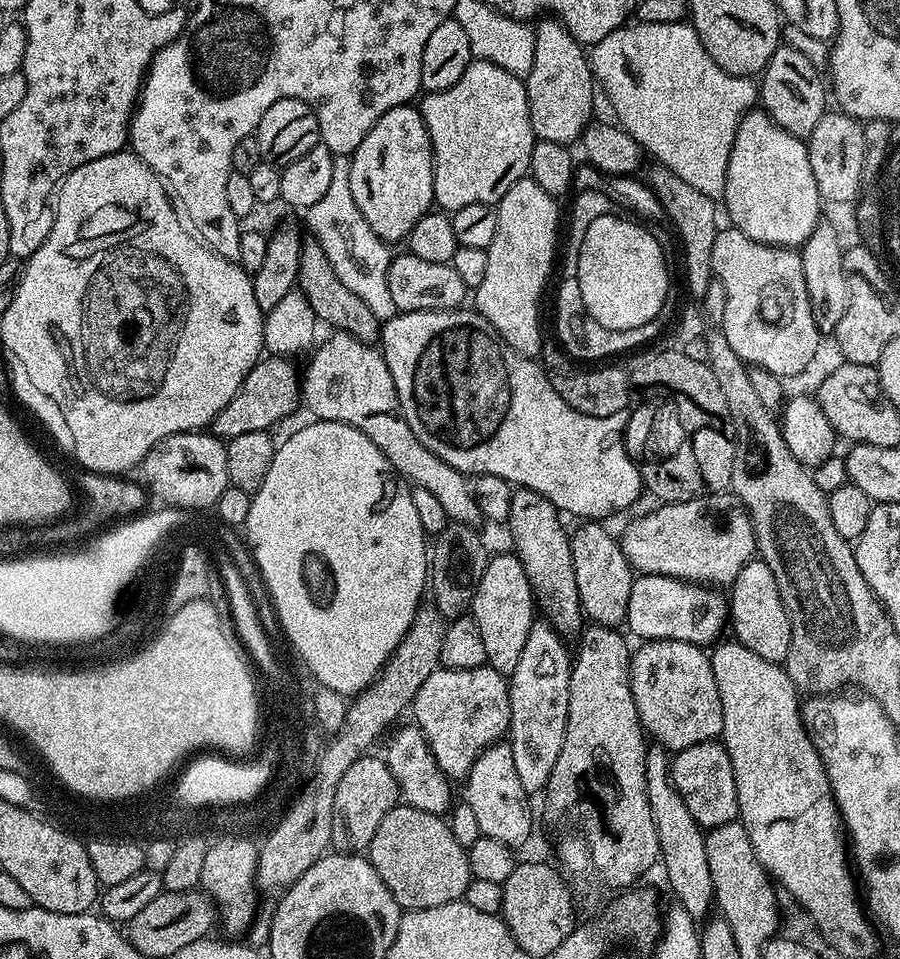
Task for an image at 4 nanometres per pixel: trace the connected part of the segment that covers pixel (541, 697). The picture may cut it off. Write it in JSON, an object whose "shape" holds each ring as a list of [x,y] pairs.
{"shape":[[[544,622],[533,623],[530,638],[526,638],[526,646],[522,649],[522,658],[518,666],[514,666],[508,680],[510,694],[510,726],[506,737],[514,758],[514,771],[522,782],[522,790],[529,794],[543,793],[550,782],[550,774],[554,774],[554,762],[558,762],[558,754],[562,754],[562,738],[566,738],[566,714],[570,706],[570,674],[573,657],[566,645],[565,637],[555,628]]]}

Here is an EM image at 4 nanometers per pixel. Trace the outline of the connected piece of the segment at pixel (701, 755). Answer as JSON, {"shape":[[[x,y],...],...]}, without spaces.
{"shape":[[[719,739],[698,742],[686,750],[675,753],[670,760],[670,779],[686,810],[694,814],[701,829],[731,824],[739,817],[738,786],[734,782],[734,766],[730,766],[730,754]]]}

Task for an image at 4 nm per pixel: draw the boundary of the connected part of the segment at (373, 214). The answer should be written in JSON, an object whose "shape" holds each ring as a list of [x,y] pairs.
{"shape":[[[403,104],[394,110],[386,110],[382,118],[362,138],[362,146],[351,155],[350,166],[350,194],[354,194],[354,202],[358,202],[358,210],[362,210],[362,218],[370,222],[370,230],[378,234],[385,242],[392,240],[403,241],[410,234],[410,230],[418,222],[418,218],[425,216],[433,207],[434,201],[434,166],[432,165],[432,143],[420,117],[419,107]]]}

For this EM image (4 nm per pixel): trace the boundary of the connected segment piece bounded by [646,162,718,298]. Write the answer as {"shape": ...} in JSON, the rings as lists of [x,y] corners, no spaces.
{"shape":[[[655,162],[649,165],[646,183],[658,198],[667,223],[670,222],[676,227],[676,232],[680,235],[680,244],[684,247],[684,272],[688,275],[688,288],[696,295],[696,298],[703,298],[708,284],[714,278],[712,255],[714,254],[714,238],[718,231],[717,201],[711,196],[702,194],[702,190],[694,190],[690,182],[678,178],[678,174],[674,174],[674,170],[670,170],[666,165]]]}

